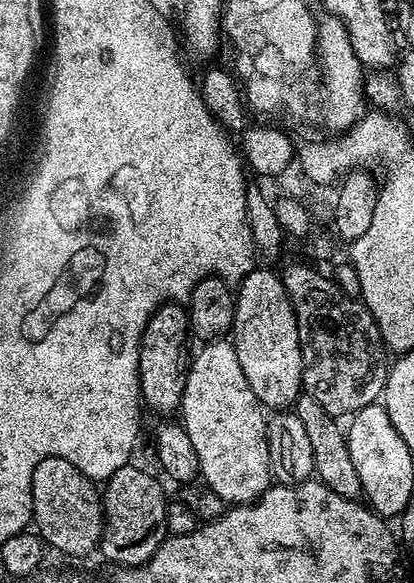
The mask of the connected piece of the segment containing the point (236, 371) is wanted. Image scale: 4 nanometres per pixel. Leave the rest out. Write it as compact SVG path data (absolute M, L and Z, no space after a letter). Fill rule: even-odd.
M216 339L199 346L186 375L180 422L196 448L198 470L206 486L227 505L253 503L272 486L270 474L267 412L252 393L233 342Z

